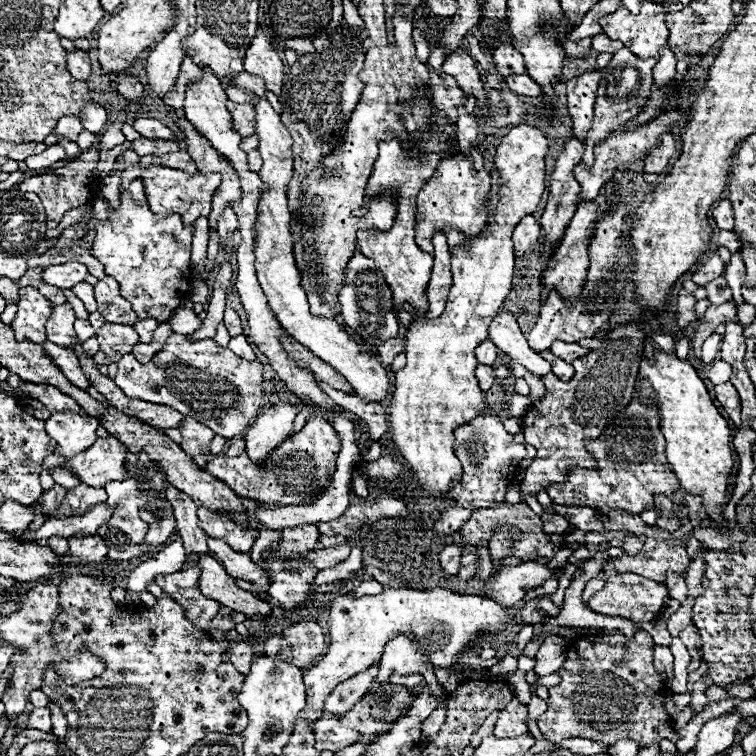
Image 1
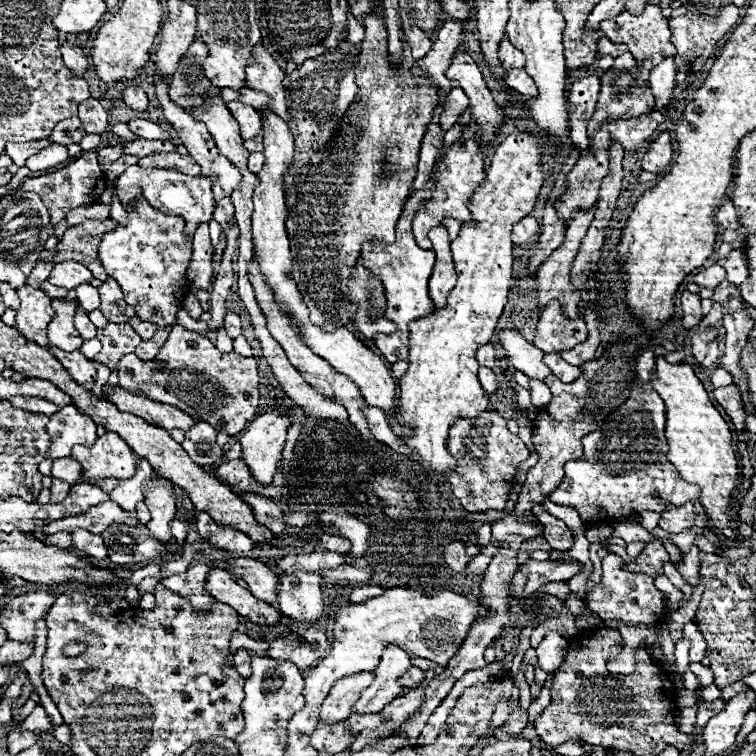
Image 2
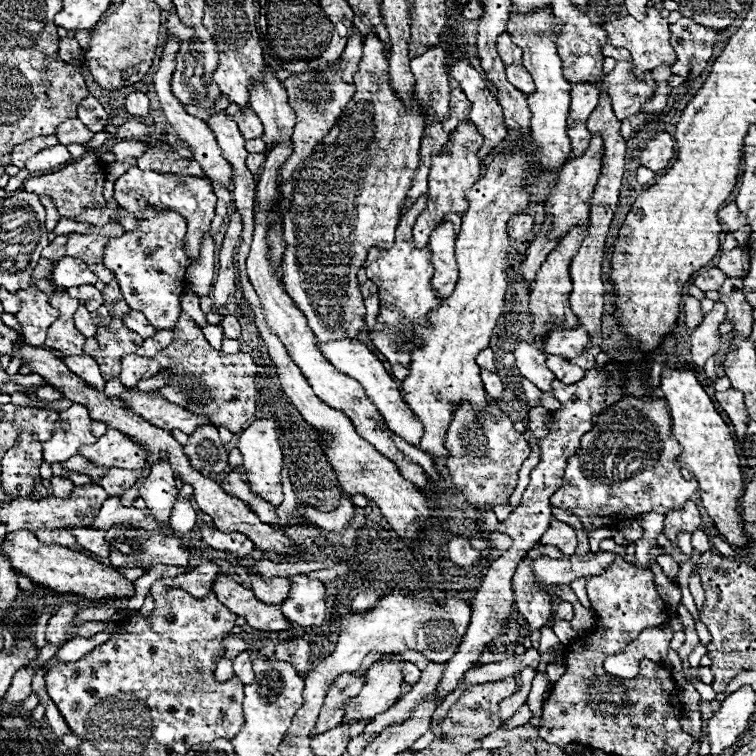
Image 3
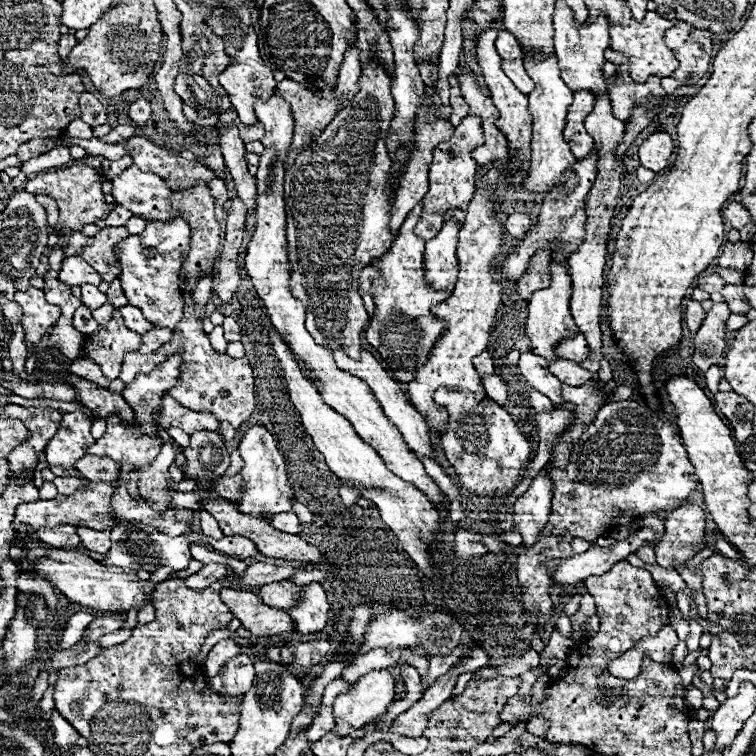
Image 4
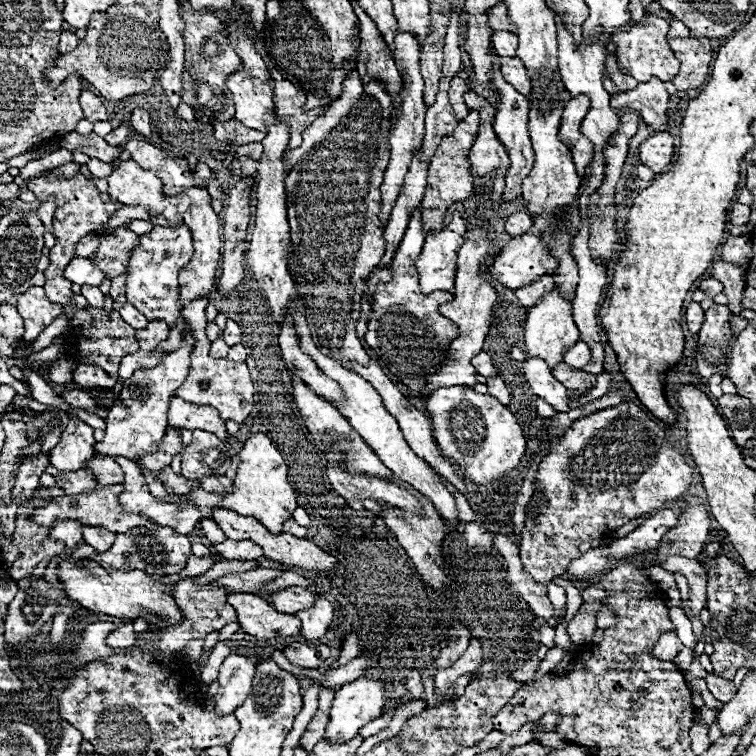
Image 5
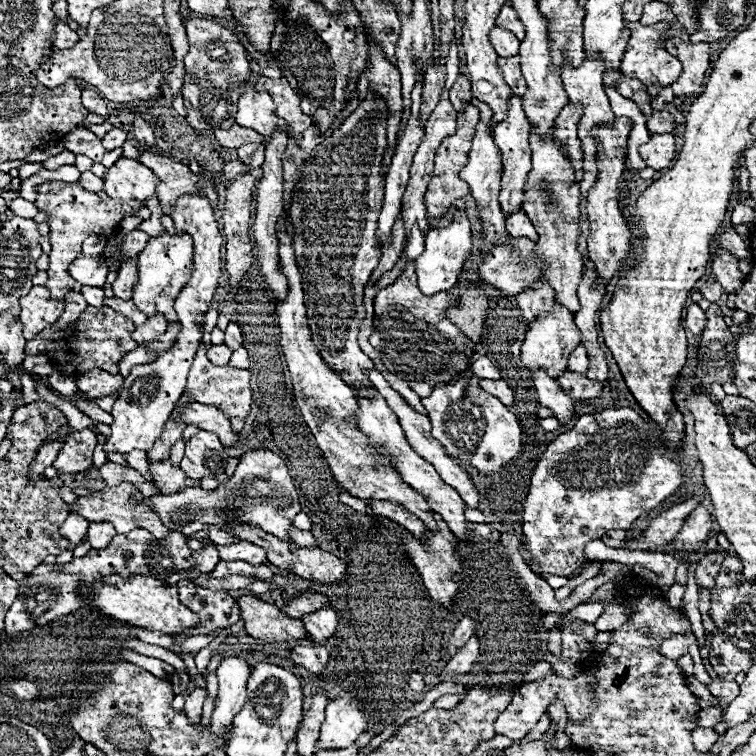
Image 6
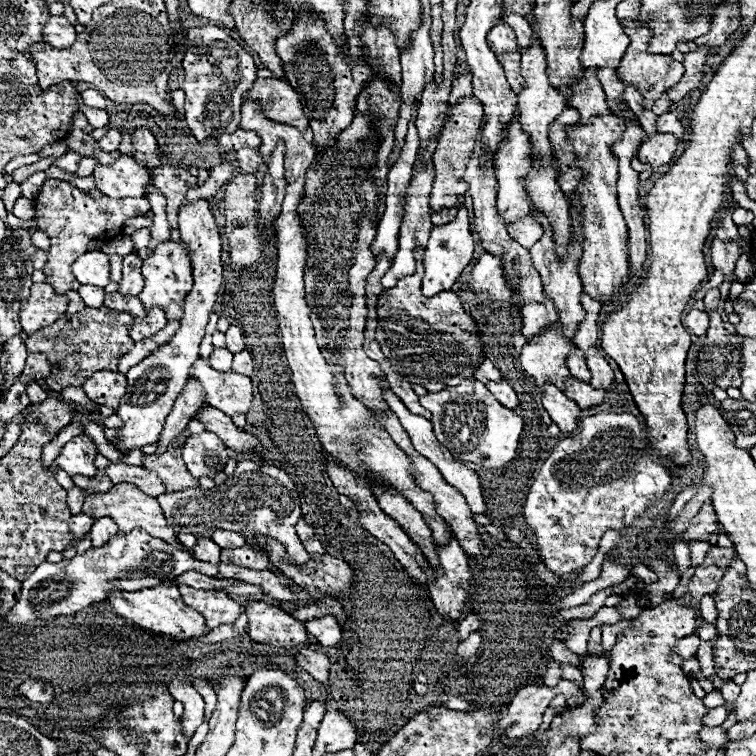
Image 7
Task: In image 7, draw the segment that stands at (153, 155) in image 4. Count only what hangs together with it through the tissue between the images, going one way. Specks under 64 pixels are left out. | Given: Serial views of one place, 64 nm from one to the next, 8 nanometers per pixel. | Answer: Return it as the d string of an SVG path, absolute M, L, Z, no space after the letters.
M162 164L160 168L156 168L156 174L152 176L152 180L166 198L166 216L170 222L170 230L176 230L180 204L182 204L186 192L196 184L196 176L192 176L184 168Z

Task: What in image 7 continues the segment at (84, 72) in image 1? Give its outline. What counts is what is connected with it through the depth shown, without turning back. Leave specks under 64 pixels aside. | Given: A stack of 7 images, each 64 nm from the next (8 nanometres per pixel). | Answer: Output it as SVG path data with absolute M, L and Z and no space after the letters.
M50 16L44 24L44 42L54 48L68 48L76 40L74 26L64 16Z

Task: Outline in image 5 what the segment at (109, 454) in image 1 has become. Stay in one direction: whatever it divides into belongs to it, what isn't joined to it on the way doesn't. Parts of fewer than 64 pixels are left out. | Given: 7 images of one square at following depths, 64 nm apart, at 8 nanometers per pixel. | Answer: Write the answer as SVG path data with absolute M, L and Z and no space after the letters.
M184 332L180 348L174 352L164 354L162 362L154 368L140 368L132 374L132 378L124 380L120 400L108 410L106 418L106 436L102 442L94 446L96 452L102 452L106 456L124 456L124 458L136 458L150 452L156 452L158 442L162 440L166 426L168 426L168 404L170 398L176 396L176 390L182 386L182 382L188 376L190 370L190 354L194 348L194 336L190 332Z

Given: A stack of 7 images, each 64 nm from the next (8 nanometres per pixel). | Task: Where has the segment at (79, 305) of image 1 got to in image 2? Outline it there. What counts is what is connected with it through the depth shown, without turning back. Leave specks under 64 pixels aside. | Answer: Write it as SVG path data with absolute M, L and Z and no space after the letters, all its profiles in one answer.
M48 280L40 284L40 290L42 290L42 292L46 294L46 296L50 296L50 298L66 298L69 291L66 290L66 288L52 286L52 284L48 284Z

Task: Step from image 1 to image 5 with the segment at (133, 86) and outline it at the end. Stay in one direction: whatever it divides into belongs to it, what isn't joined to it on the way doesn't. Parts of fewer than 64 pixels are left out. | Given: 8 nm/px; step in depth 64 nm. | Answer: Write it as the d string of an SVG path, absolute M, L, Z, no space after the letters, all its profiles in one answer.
M142 108L134 110L132 112L132 118L130 118L130 124L132 124L132 128L134 128L136 134L144 136L144 140L150 138L150 134L152 134L150 132L150 116L148 116L146 110L142 110Z

